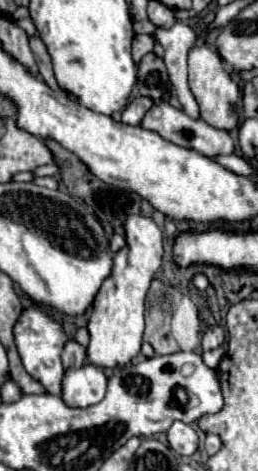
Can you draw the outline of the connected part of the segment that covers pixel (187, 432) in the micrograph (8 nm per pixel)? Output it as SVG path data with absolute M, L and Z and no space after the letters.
M173 423L167 431L167 441L169 441L169 447L173 451L177 451L179 455L193 455L199 447L199 439L197 439L197 433L193 431L191 425L187 423Z

